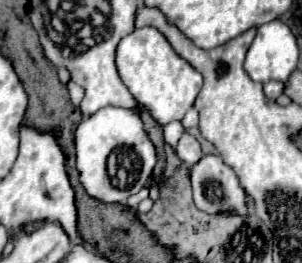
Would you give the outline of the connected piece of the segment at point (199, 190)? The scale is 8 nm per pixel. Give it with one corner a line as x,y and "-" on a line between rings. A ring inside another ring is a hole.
204,154
192,168
192,190
194,190
194,204
208,214
216,214
222,210
238,210
246,212
244,208
244,190
240,188
240,182
230,166
224,164
224,160
218,154

